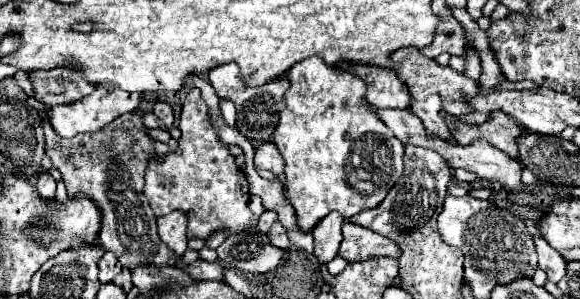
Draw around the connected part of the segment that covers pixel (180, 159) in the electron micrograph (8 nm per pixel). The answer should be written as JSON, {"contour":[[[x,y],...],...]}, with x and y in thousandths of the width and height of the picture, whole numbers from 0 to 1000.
{"contour":[[[343,298],[326,304],[312,391],[309,391],[309,485],[291,518],[257,525],[250,572],[247,652],[253,659],[267,726],[288,719],[291,706],[316,706],[326,726],[326,799],[357,799],[374,773],[422,779],[443,773],[443,726],[429,706],[429,612],[422,585],[405,552],[405,525],[395,512],[391,485],[378,472],[367,438],[357,351]]]}

